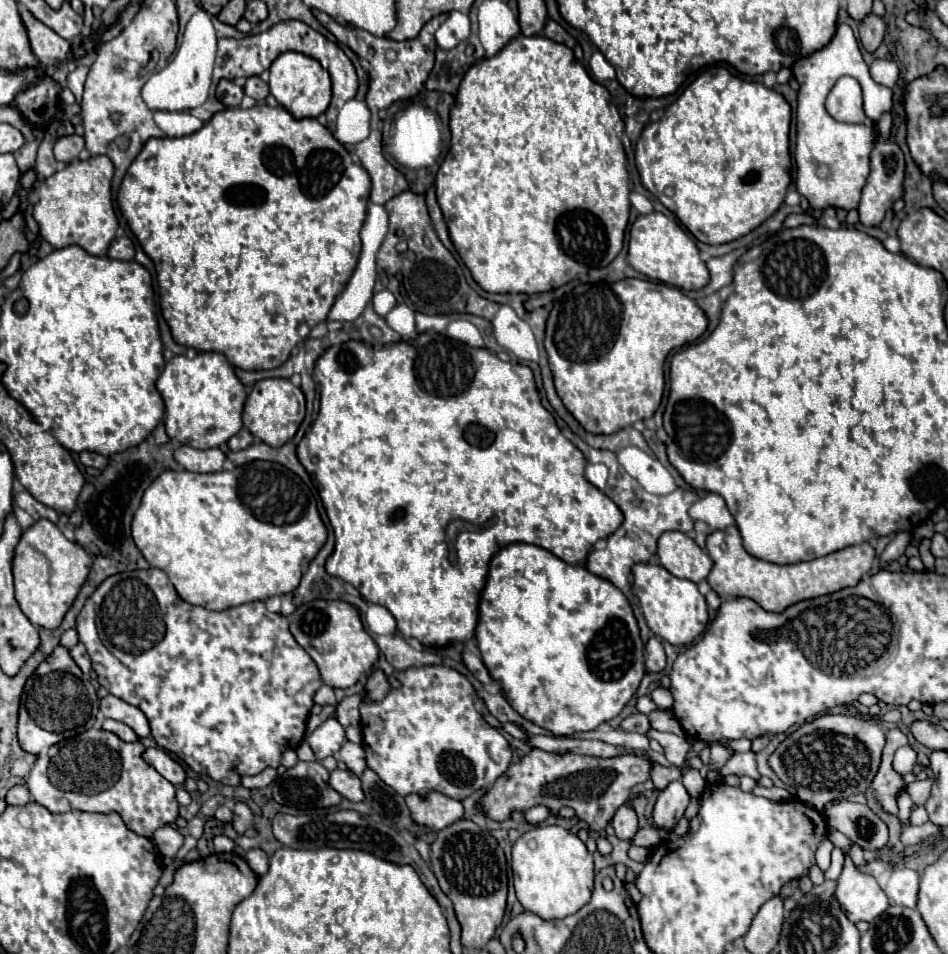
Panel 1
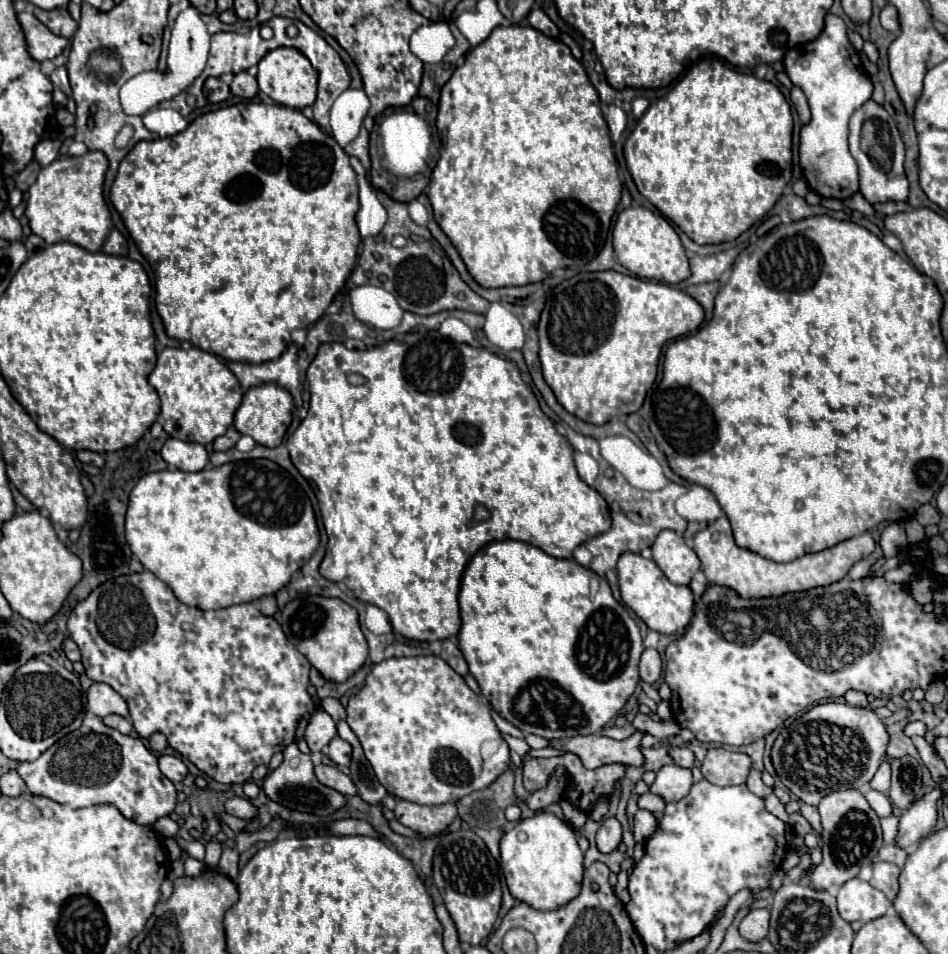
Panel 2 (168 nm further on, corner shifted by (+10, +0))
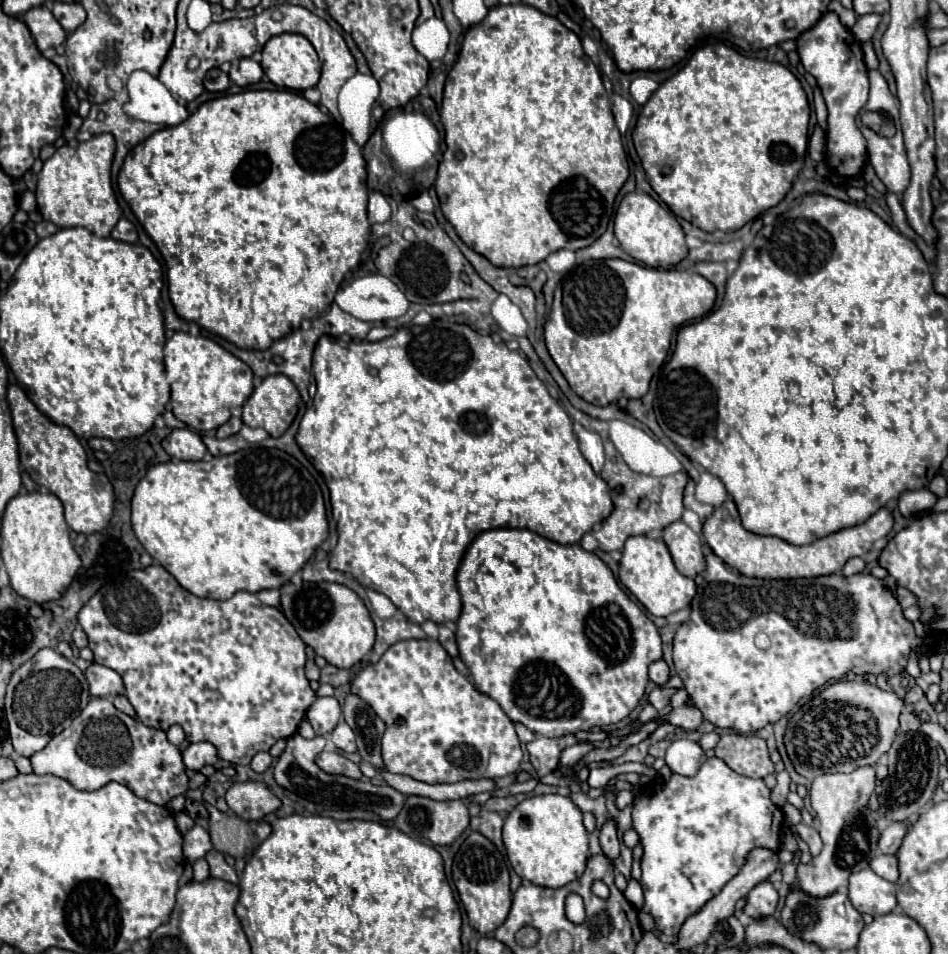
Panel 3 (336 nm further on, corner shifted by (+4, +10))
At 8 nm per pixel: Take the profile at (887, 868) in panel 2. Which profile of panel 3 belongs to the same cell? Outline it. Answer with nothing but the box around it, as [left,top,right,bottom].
[871,854,899,882]

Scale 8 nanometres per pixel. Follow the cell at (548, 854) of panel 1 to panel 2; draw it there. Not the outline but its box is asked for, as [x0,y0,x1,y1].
[501,812,583,910]

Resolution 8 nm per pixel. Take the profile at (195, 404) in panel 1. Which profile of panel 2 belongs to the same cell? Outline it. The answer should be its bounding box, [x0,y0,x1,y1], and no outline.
[149,348,243,444]

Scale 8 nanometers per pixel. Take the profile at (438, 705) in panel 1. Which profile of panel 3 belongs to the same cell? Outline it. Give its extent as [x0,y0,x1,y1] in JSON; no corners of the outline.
[351,640,523,784]

